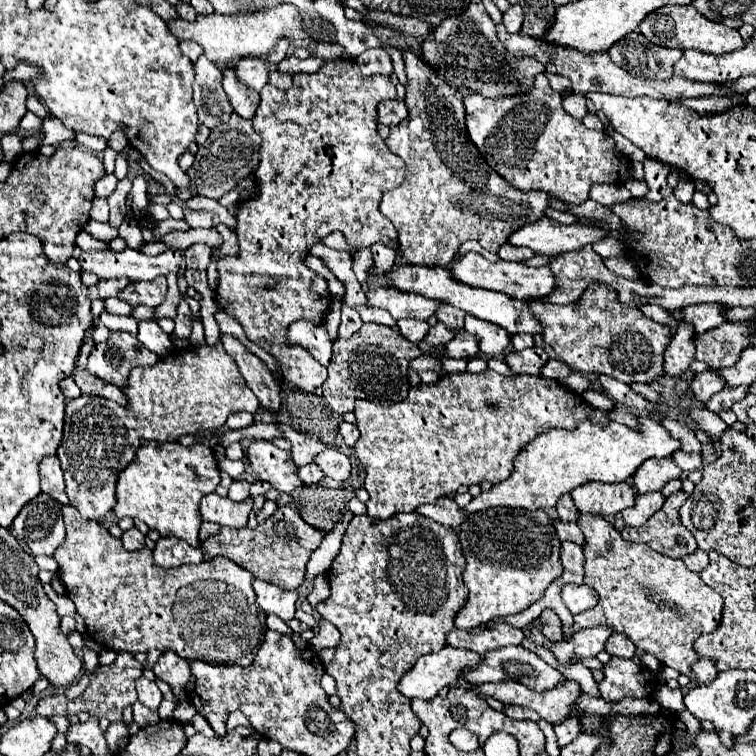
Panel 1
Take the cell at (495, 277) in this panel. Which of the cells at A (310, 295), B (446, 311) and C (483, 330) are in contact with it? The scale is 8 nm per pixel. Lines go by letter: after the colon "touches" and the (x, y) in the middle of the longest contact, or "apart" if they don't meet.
A: apart
B: apart
C: apart

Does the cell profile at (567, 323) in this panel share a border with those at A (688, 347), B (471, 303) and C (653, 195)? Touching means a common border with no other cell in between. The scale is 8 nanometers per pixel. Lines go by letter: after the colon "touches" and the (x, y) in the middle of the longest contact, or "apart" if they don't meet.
A: touches (664, 353)
B: touches (534, 317)
C: apart

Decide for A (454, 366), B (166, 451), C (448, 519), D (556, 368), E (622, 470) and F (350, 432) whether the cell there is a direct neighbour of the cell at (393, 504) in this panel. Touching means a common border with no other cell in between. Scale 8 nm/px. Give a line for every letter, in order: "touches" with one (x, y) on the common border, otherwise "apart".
A: touches (454, 373)
B: apart
C: touches (432, 502)
D: touches (548, 378)
E: touches (570, 429)
F: touches (359, 434)

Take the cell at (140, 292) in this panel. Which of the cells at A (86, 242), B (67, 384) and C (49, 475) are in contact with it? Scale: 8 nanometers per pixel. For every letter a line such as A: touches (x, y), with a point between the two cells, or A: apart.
A: apart
B: apart
C: apart

